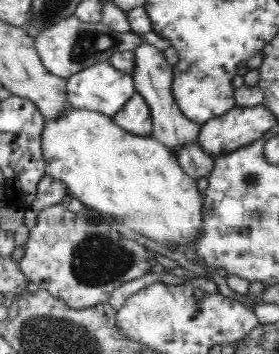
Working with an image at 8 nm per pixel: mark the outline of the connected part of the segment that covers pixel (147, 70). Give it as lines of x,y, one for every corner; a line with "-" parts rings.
143,43
143,45
133,49
133,56
135,56
135,67
133,67
131,75
135,84
135,91
145,98
145,102
151,110
151,136
158,139
174,153
177,153
183,145
197,144
201,124
189,120
179,109
171,89
175,73
173,73
173,66
165,60
163,52
151,44

